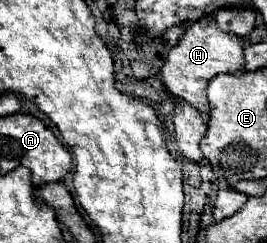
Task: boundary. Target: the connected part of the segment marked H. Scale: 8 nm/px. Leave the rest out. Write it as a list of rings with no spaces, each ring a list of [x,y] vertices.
[[[201,17],[199,21],[191,23],[185,27],[183,37],[179,39],[179,43],[169,51],[167,63],[161,69],[161,83],[165,87],[167,93],[171,93],[173,97],[179,97],[183,101],[187,101],[189,105],[193,105],[197,111],[201,113],[209,113],[209,107],[205,107],[207,103],[207,83],[217,77],[219,73],[231,73],[231,71],[239,71],[245,63],[243,57],[243,47],[241,47],[243,39],[235,37],[235,35],[227,35],[223,33],[213,17]]]

